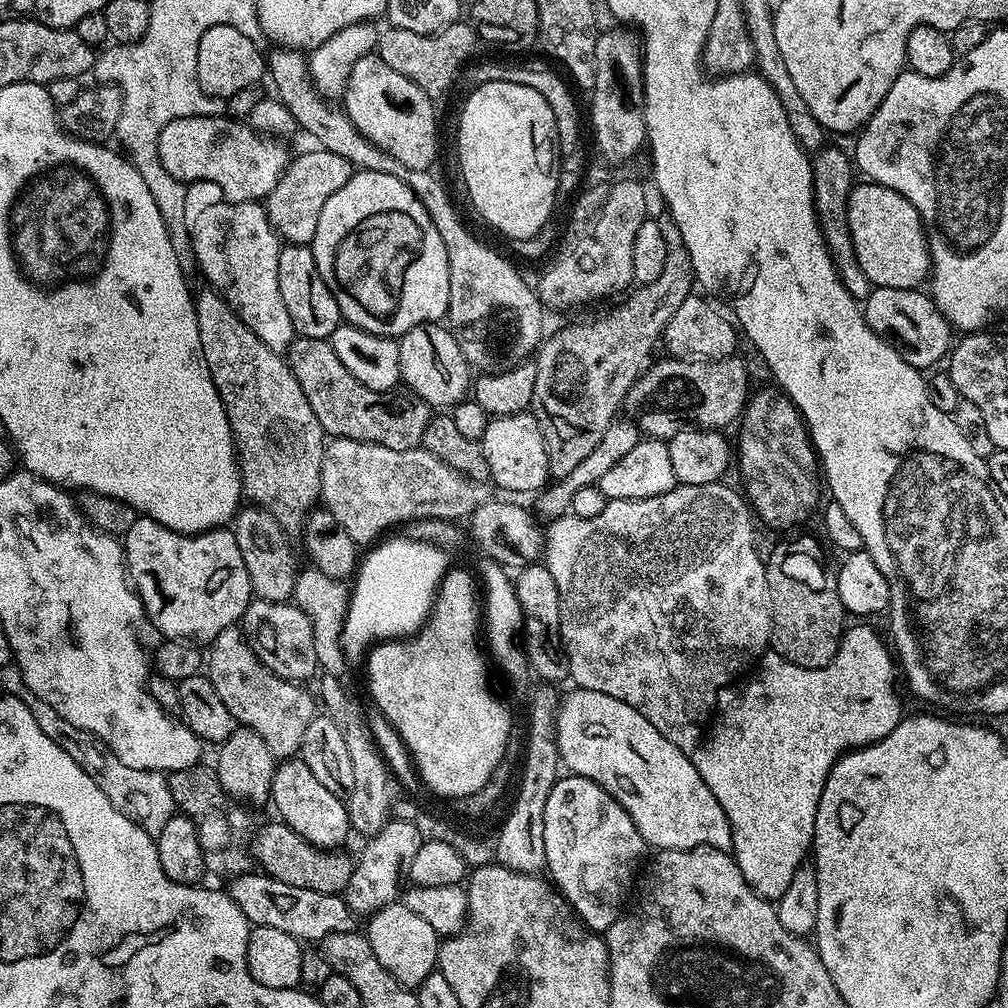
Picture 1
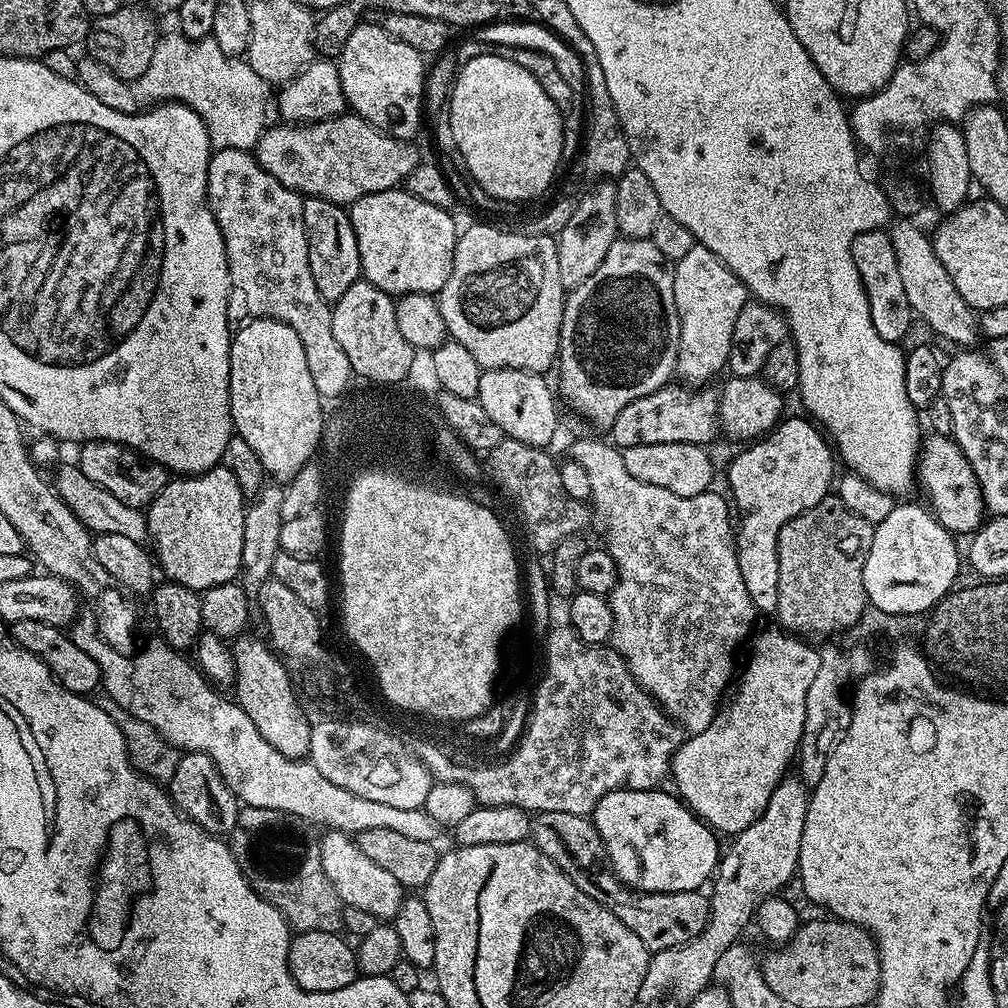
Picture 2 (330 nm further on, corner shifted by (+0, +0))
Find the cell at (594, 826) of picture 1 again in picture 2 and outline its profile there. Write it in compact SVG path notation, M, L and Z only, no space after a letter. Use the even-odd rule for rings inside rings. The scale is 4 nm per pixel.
M619 788L617 792L606 794L600 799L590 819L604 843L607 863L623 884L637 892L694 892L703 889L717 871L722 844L720 848L716 841L717 833L687 804L677 799L671 791L664 791Z

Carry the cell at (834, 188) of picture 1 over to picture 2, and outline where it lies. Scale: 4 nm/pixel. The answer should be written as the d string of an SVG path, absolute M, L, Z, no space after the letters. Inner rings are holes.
M878 227L858 234L850 246L850 254L854 258L854 266L858 266L860 281L866 290L870 322L874 322L874 330L878 330L886 342L900 344L903 336L912 328L914 313L906 299L906 290L902 287L897 255L894 254L894 244L889 233L883 227Z

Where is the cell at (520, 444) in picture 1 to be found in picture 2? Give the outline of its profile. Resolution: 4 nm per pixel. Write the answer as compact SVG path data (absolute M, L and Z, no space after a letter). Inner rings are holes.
M490 368L480 373L476 399L482 410L486 410L486 414L490 414L494 422L498 422L507 439L547 449L548 443L556 436L557 397L554 395L553 385L551 388L544 379L538 372L517 368Z

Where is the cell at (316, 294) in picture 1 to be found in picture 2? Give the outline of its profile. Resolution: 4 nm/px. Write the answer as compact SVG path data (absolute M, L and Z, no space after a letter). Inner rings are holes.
M309 196L304 200L304 225L306 226L306 242L310 254L310 274L314 274L314 286L318 286L318 294L329 302L334 302L354 286L356 280L361 279L360 255L358 254L358 238L354 234L352 217L349 209L343 204L335 204L326 198Z

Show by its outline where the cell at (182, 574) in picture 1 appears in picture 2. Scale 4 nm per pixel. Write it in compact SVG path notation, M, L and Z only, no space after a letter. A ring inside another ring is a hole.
M217 466L214 468L211 468L210 470L206 470L205 472L198 472L195 474L180 474L177 475L175 478L169 479L167 486L157 494L156 497L152 500L151 504L148 505L146 509L146 515L148 518L148 534L151 540L151 543L156 543L156 548L154 547L154 556L155 559L158 561L159 567L162 569L164 567L165 577L167 577L168 580L174 580L178 582L179 584L182 584L186 586L187 588L193 588L194 591L199 592L201 594L208 591L208 589L216 586L222 586L223 583L230 583L232 581L235 581L237 577L241 575L242 569L240 567L240 563L242 562L242 542L244 539L242 538L242 530L244 529L244 514L246 509L246 497L244 494L244 491L242 490L242 486L238 486L238 478L234 478L234 474L232 473L232 469L227 466Z

